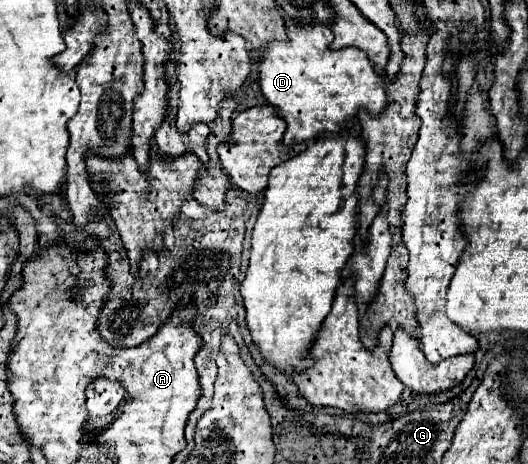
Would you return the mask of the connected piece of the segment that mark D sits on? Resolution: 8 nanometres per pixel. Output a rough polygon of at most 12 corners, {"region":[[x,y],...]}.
{"region":[[286,19],[258,63],[284,145],[338,133],[388,105],[356,47]]}

